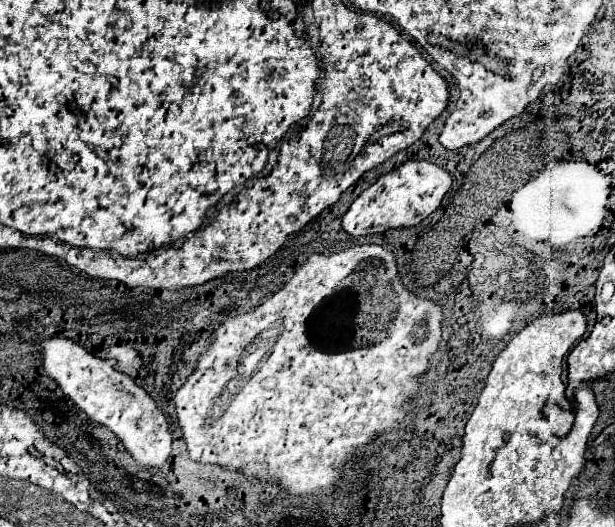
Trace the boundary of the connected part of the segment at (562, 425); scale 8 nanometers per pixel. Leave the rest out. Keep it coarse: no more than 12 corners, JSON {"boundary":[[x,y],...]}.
{"boundary":[[548,401],[544,415],[558,437],[570,433],[574,413]]}

